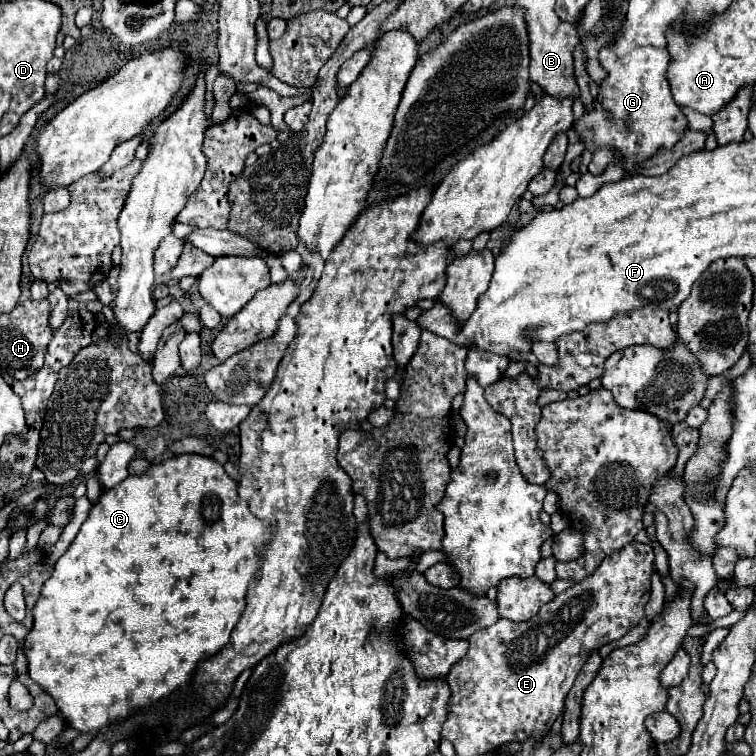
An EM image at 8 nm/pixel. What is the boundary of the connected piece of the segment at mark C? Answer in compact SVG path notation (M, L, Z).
M176 455L166 459L164 463L150 465L144 475L126 477L114 489L104 491L98 503L92 505L90 515L82 523L76 539L70 543L66 553L56 561L50 577L42 585L40 597L32 611L34 627L26 635L24 643L30 679L36 681L54 699L54 703L58 703L58 711L72 729L80 733L102 731L112 723L124 721L126 717L138 713L140 709L158 703L160 699L170 697L174 691L192 681L200 661L214 657L230 641L230 633L238 623L246 605L244 595L248 583L256 571L256 545L262 543L270 533L268 523L250 513L246 501L238 497L236 489L238 489L236 481L232 481L226 475L224 467L216 459L204 455Z

